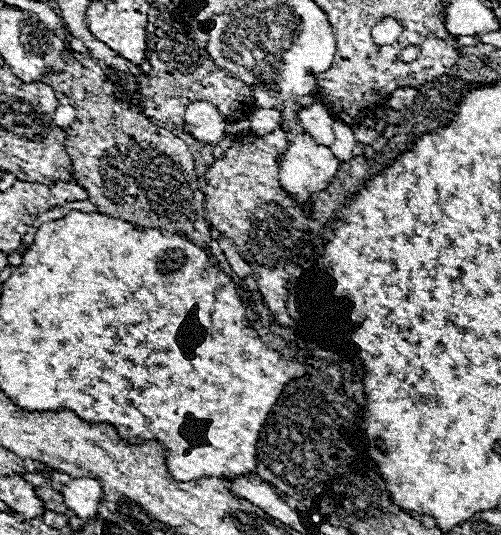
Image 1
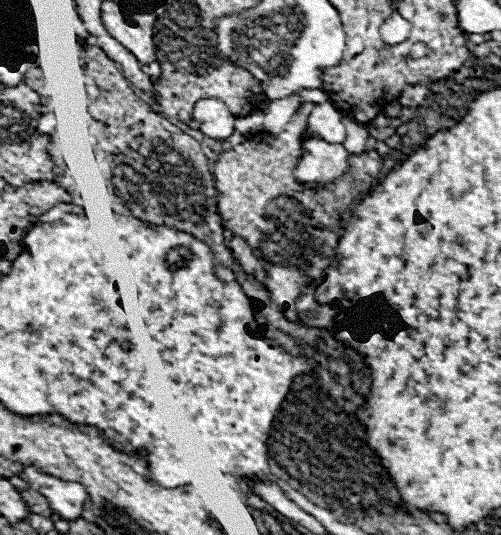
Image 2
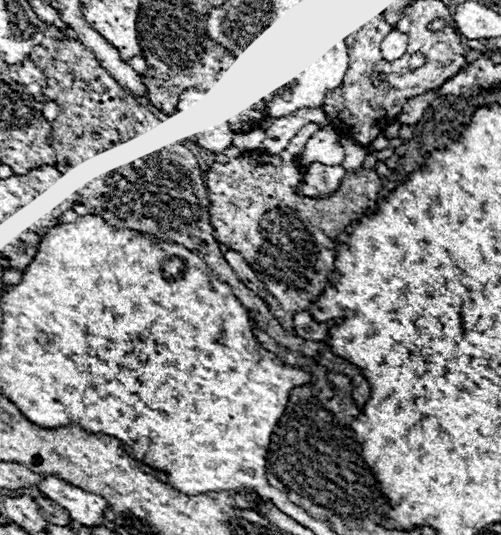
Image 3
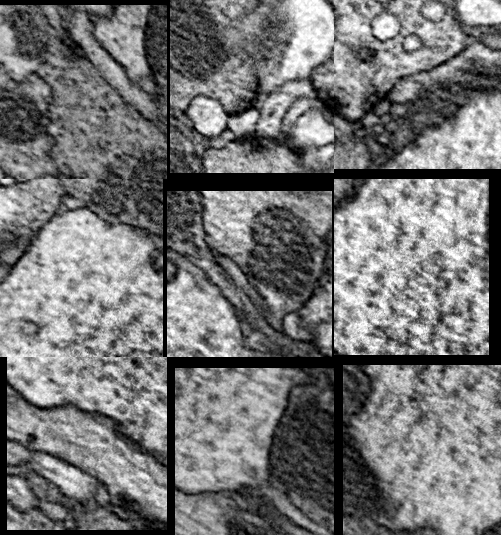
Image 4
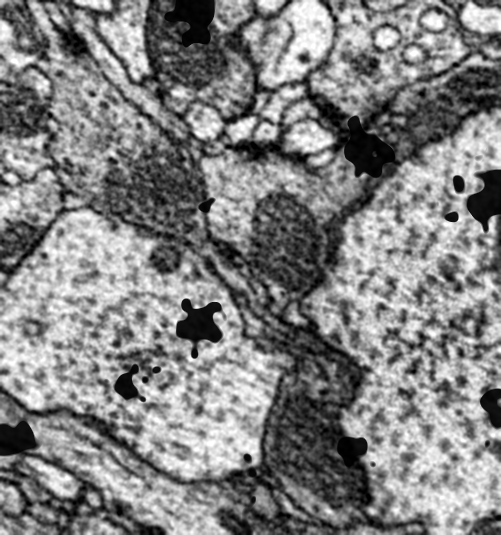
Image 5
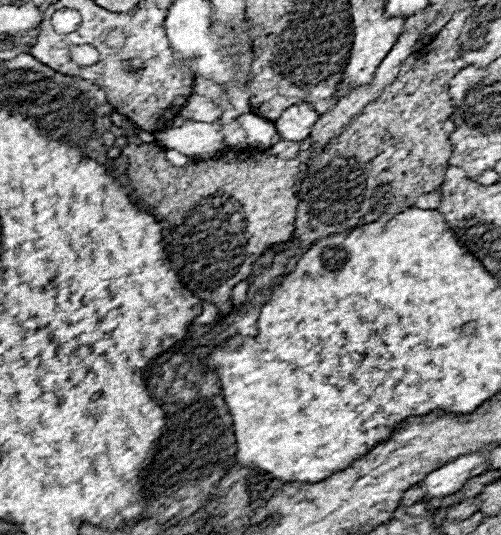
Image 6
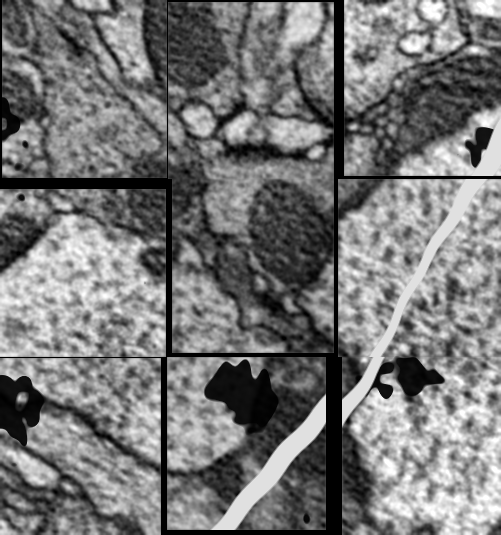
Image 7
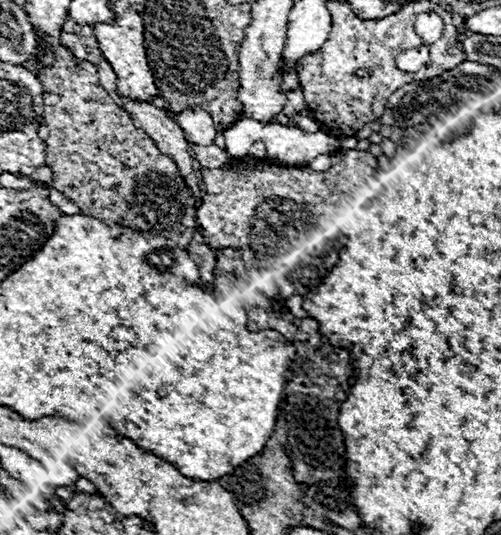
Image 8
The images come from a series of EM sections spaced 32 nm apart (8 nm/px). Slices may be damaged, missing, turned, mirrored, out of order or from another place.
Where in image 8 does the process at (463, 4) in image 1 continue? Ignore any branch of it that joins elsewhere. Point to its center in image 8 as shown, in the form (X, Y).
(494, 22)

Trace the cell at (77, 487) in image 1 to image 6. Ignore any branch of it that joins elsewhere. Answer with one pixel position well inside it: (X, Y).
(443, 482)

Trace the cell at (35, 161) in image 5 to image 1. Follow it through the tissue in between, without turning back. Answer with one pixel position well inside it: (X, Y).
(15, 132)

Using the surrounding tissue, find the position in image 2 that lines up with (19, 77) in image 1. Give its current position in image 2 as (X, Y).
(3, 83)

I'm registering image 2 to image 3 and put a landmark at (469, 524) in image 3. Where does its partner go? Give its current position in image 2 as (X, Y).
(477, 510)

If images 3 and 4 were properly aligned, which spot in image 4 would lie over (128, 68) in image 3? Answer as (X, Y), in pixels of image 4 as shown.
(135, 85)

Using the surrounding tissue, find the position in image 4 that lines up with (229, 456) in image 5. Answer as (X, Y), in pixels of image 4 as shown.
(237, 467)

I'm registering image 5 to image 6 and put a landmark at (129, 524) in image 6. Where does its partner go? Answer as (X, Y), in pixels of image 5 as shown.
(371, 524)

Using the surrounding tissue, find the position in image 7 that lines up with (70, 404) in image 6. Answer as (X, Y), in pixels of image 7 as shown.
(440, 405)

